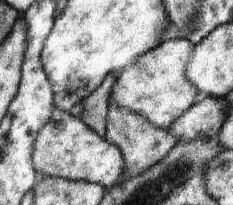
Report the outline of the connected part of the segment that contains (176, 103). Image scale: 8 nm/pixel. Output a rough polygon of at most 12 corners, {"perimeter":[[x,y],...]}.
{"perimeter":[[163,41],[117,74],[110,100],[165,131],[199,102],[195,48]]}

